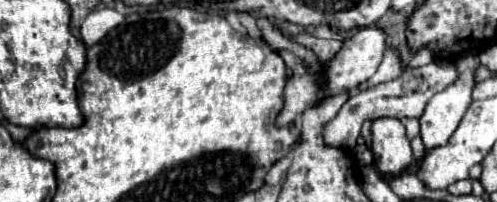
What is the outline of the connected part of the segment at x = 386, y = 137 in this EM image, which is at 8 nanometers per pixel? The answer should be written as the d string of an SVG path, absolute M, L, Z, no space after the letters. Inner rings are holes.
M381 116L371 122L375 166L383 174L401 174L413 162L413 152L401 120Z

